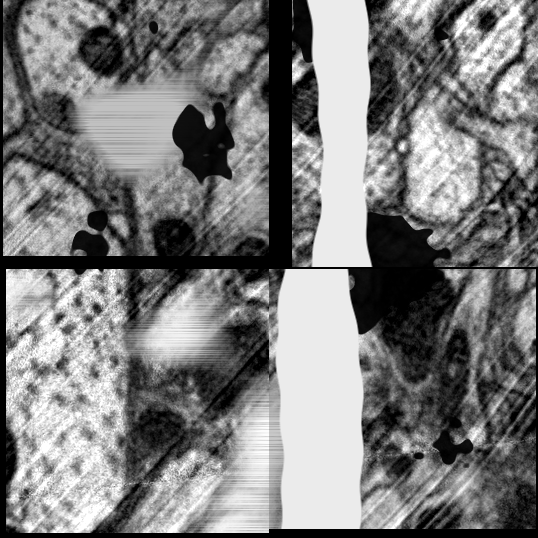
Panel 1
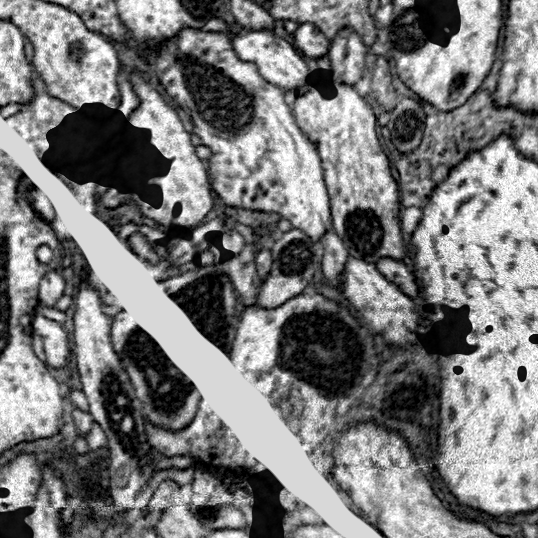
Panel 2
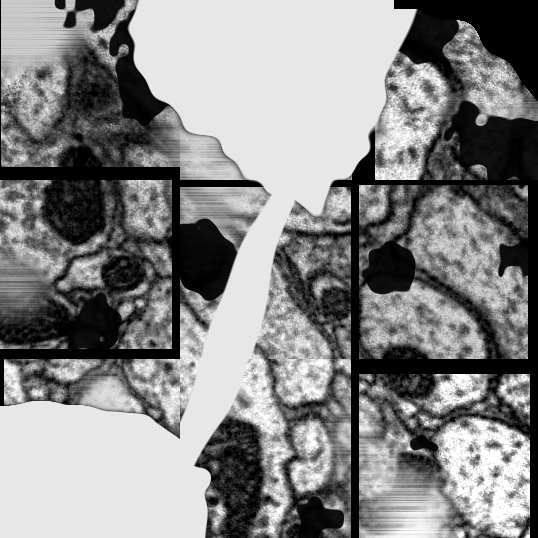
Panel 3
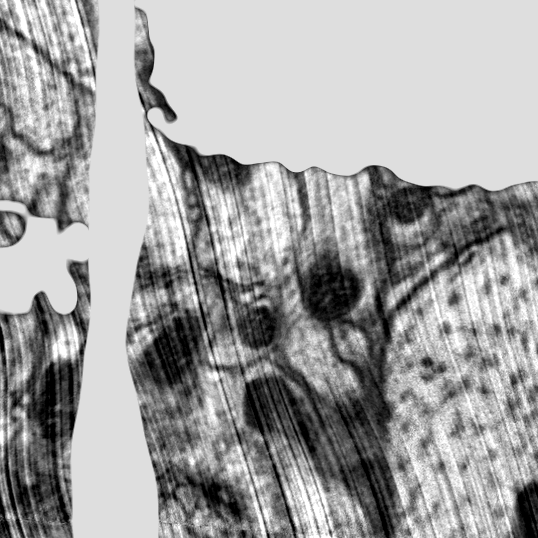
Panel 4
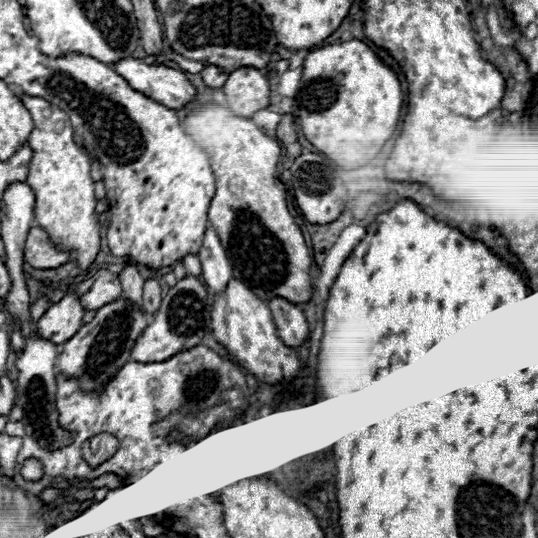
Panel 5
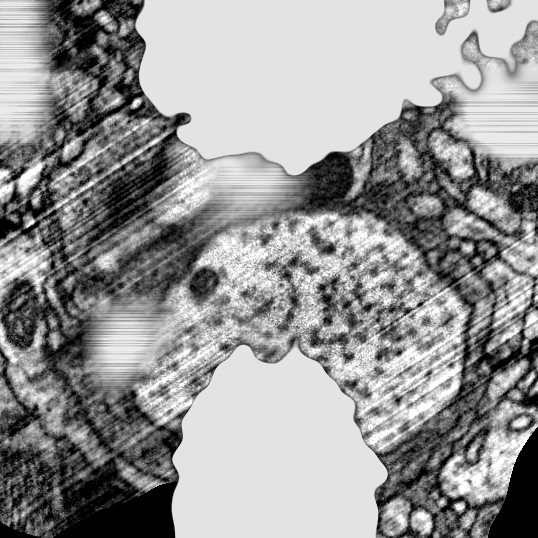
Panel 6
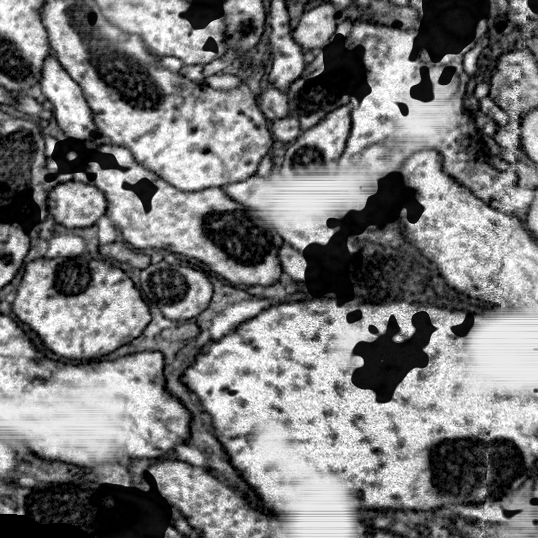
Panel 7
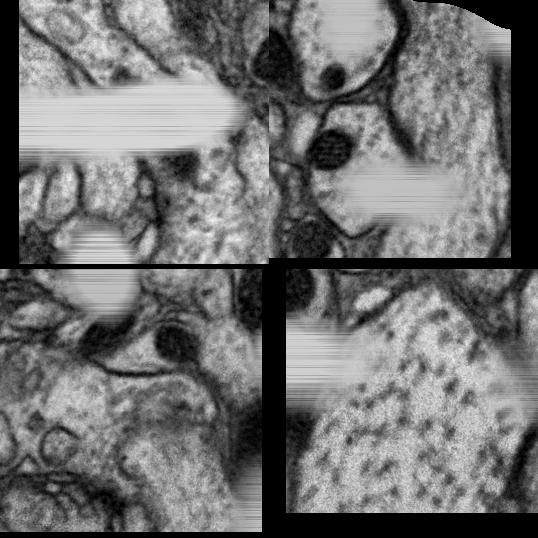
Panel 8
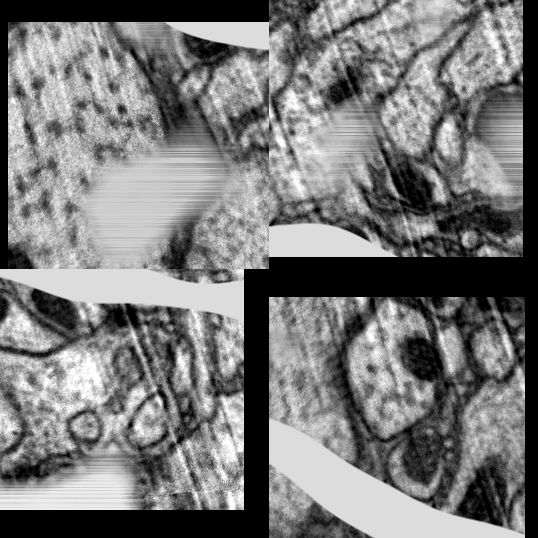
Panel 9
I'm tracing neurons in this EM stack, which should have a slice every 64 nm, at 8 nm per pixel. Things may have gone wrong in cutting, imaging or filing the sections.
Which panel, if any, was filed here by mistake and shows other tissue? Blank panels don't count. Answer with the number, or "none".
6

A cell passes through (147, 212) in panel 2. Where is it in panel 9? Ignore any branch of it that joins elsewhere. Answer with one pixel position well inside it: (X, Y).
(407, 115)

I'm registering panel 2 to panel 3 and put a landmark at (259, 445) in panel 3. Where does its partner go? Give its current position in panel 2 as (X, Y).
(242, 88)

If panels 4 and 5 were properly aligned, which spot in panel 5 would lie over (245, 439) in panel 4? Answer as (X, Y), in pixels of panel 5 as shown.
(179, 430)

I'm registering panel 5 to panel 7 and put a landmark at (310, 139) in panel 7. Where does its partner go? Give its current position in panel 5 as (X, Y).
(158, 315)

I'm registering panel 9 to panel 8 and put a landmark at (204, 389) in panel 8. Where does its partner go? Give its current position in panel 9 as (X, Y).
(251, 127)

